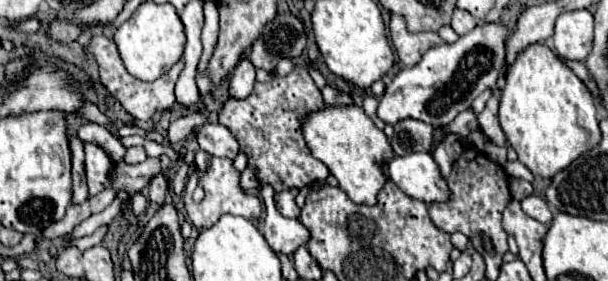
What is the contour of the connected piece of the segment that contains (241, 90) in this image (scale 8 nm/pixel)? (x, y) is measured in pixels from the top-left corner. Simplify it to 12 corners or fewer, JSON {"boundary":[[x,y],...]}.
{"boundary":[[244,56],[230,76],[228,96],[248,98],[256,70]]}

